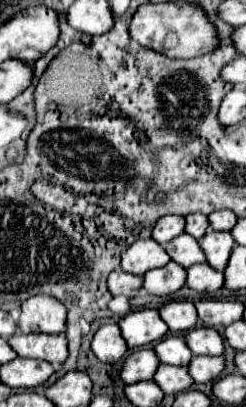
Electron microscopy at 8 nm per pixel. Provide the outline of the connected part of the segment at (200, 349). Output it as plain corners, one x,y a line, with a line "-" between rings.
193,328
185,336
193,356
221,356
223,336
215,328

